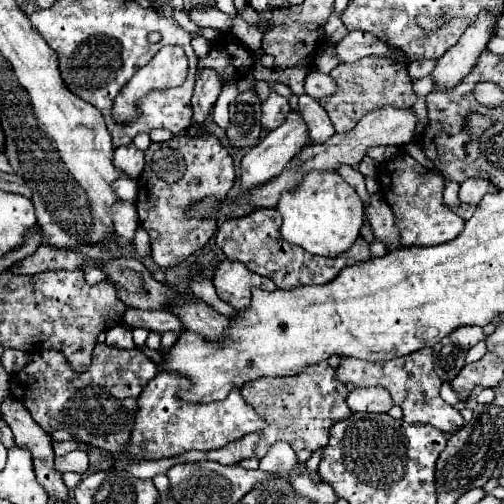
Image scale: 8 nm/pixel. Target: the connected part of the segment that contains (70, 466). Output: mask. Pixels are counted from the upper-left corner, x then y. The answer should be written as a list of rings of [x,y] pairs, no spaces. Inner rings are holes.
[[[76,449],[76,451],[72,451],[72,453],[64,455],[64,457],[56,457],[54,459],[54,469],[58,473],[72,471],[72,473],[84,475],[88,471],[88,455],[86,455],[86,451]]]

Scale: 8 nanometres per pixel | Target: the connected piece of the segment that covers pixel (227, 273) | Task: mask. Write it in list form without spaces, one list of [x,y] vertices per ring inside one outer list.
[[[224,259],[216,265],[214,287],[216,287],[216,295],[224,303],[232,305],[234,309],[246,309],[250,305],[252,287],[258,287],[264,291],[276,289],[276,285],[266,277],[252,273],[240,261],[230,261],[230,259]]]

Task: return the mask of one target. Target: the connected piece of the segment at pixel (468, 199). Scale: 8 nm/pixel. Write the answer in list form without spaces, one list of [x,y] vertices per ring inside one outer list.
[[[468,179],[460,185],[460,191],[458,191],[458,199],[462,203],[470,203],[470,205],[478,205],[482,201],[484,195],[488,193],[496,193],[498,189],[486,181],[486,179]]]

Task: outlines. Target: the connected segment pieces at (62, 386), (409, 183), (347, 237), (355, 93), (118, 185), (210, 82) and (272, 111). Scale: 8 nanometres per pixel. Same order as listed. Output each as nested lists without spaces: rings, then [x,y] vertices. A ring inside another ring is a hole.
[[[96,343],[92,365],[84,373],[72,373],[64,355],[50,349],[30,355],[28,365],[10,375],[10,393],[32,413],[32,419],[46,433],[66,429],[76,441],[116,453],[130,441],[138,397],[156,373],[158,367],[138,349],[124,351]]]
[[[400,153],[394,161],[384,163],[378,171],[378,183],[382,199],[392,207],[402,247],[412,247],[412,245],[428,247],[428,245],[448,243],[450,239],[458,237],[460,231],[464,229],[464,219],[452,213],[442,201],[444,179],[434,171],[422,167],[410,155]]]
[[[312,171],[294,191],[282,195],[278,211],[284,219],[280,229],[284,241],[322,257],[346,253],[360,235],[365,220],[361,198],[338,173]]]
[[[364,57],[356,63],[340,63],[338,67],[332,69],[330,75],[338,83],[338,91],[332,97],[324,97],[320,105],[332,119],[334,129],[340,133],[354,129],[360,117],[364,117],[370,111],[376,111],[382,107],[410,109],[416,103],[416,95],[412,91],[412,83],[406,73],[406,67],[400,63],[394,63],[392,59]]]
[[[124,173],[112,183],[113,188],[117,196],[129,202],[135,202],[136,197],[138,195],[138,186],[136,179],[132,179],[132,177],[126,177]]]
[[[204,69],[198,79],[196,79],[196,89],[194,89],[194,97],[192,97],[192,123],[186,129],[186,137],[202,137],[202,127],[206,123],[208,113],[212,111],[218,95],[222,91],[220,85],[220,77],[216,77],[216,73],[212,73],[212,69]]]
[[[272,91],[270,97],[268,97],[268,101],[262,103],[262,127],[266,131],[276,129],[280,123],[284,123],[284,119],[288,117],[288,113],[290,113],[288,99],[284,99],[276,91]]]

